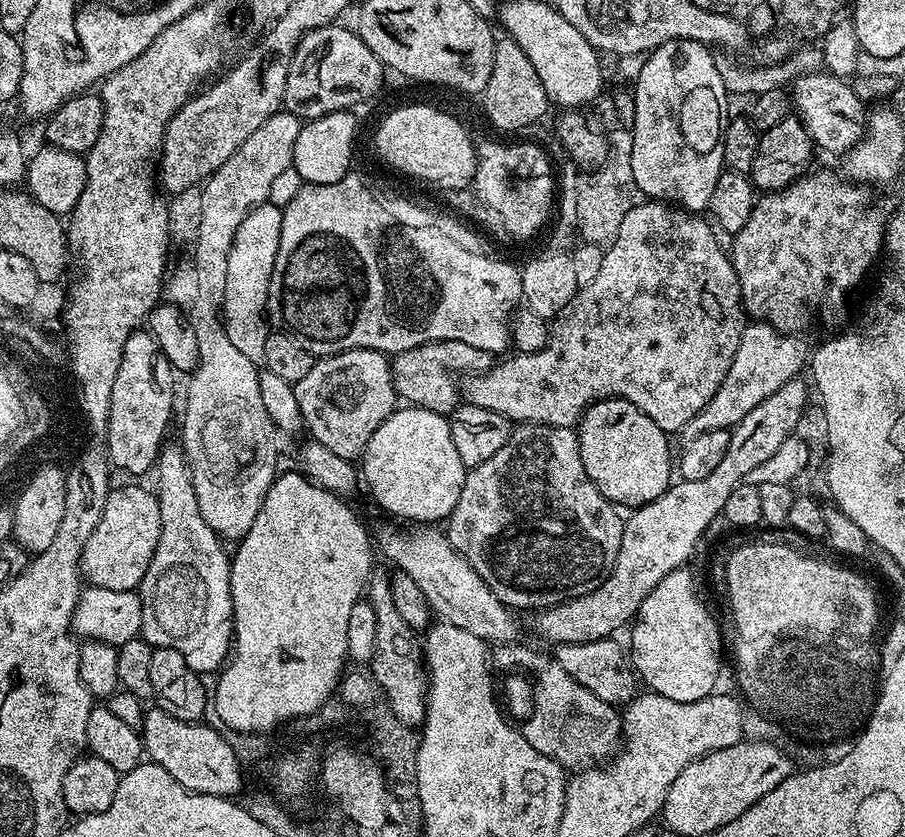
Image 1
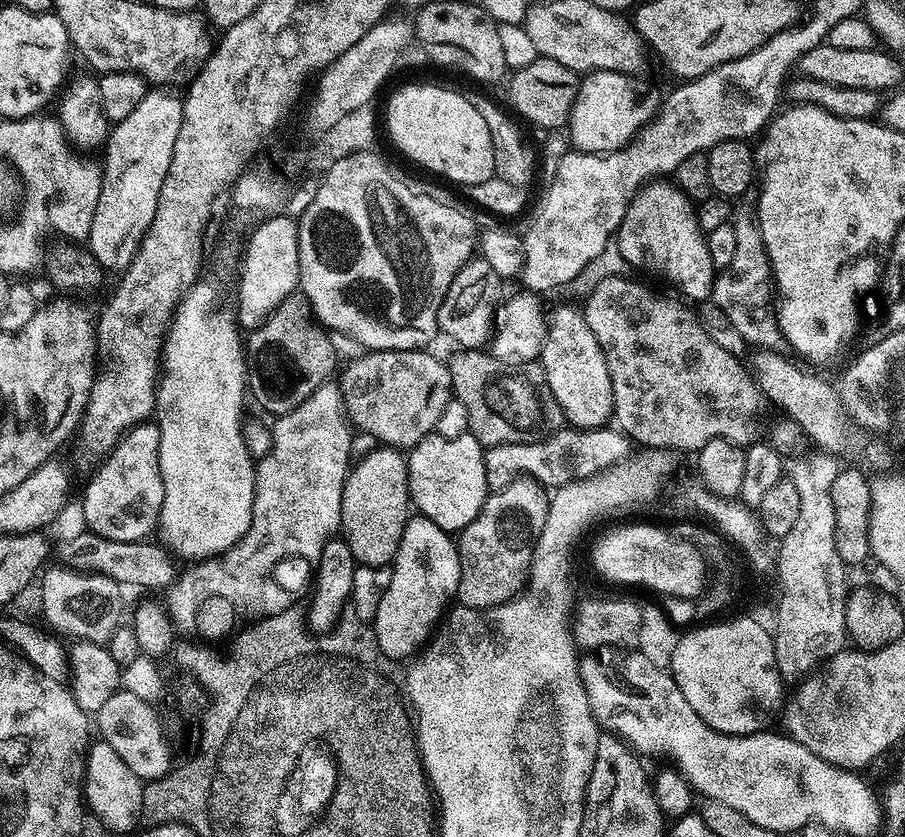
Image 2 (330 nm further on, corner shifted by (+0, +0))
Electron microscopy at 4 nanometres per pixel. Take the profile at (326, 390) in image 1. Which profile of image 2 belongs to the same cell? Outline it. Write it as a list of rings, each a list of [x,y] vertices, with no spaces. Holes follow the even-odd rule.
[[[368,350],[338,380],[344,397],[344,411],[357,429],[361,428],[376,442],[397,450],[411,450],[418,442],[433,435],[453,399],[448,365],[435,360],[428,350],[380,352]]]

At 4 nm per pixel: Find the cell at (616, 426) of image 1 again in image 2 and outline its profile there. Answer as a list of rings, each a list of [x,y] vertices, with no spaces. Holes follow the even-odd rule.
[[[560,304],[546,316],[544,344],[538,357],[544,383],[564,411],[564,420],[573,428],[603,428],[612,420],[612,383],[608,363],[594,338],[594,330],[586,326],[579,307]]]

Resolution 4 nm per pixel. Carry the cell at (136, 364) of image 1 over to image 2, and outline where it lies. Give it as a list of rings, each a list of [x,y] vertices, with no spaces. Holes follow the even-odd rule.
[[[141,422],[128,429],[121,436],[120,441],[116,444],[111,452],[103,457],[104,465],[97,470],[92,476],[92,481],[84,488],[84,520],[87,531],[93,532],[96,536],[101,536],[107,540],[114,542],[134,542],[135,540],[143,540],[151,537],[151,532],[157,531],[160,523],[160,511],[162,510],[162,502],[164,501],[164,487],[162,486],[162,474],[160,473],[160,429],[152,422]]]

